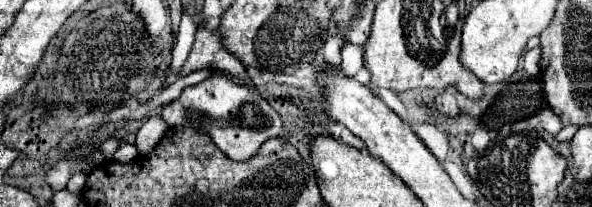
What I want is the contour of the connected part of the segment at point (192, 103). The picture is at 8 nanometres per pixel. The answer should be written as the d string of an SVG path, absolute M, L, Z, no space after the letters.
M213 74L201 84L185 88L179 100L163 106L161 118L169 126L193 126L207 132L211 140L237 162L247 162L265 140L283 136L281 118L267 100L225 74Z

